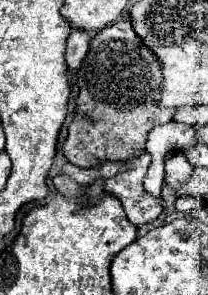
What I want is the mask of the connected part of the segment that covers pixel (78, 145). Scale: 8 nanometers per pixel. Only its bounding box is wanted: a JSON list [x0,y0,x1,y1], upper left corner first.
[64,20,176,168]

